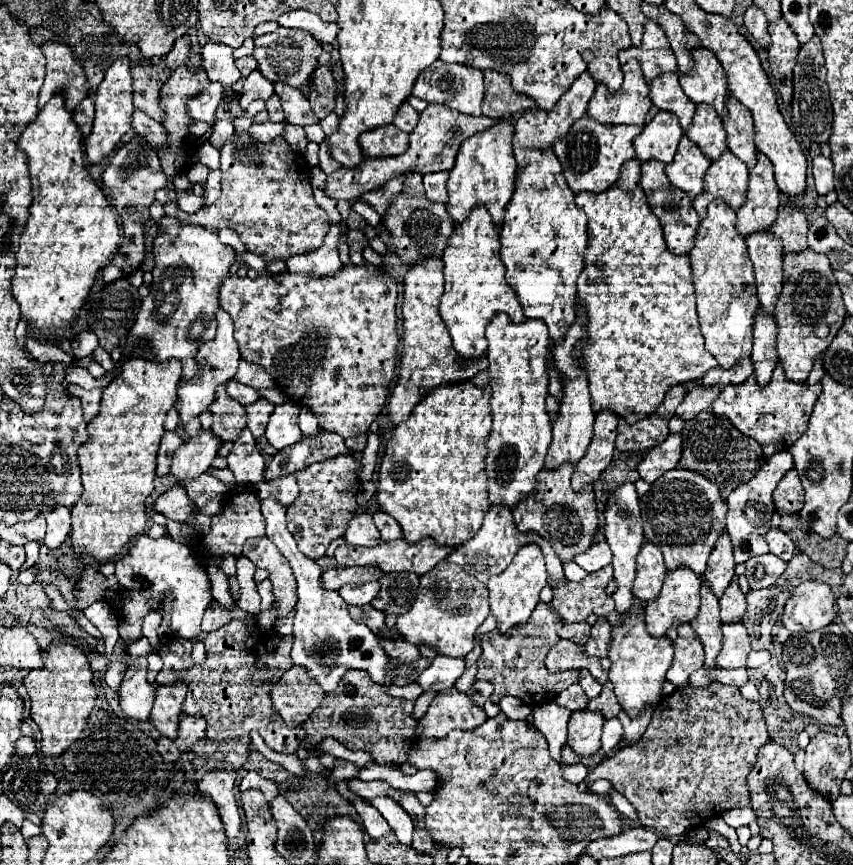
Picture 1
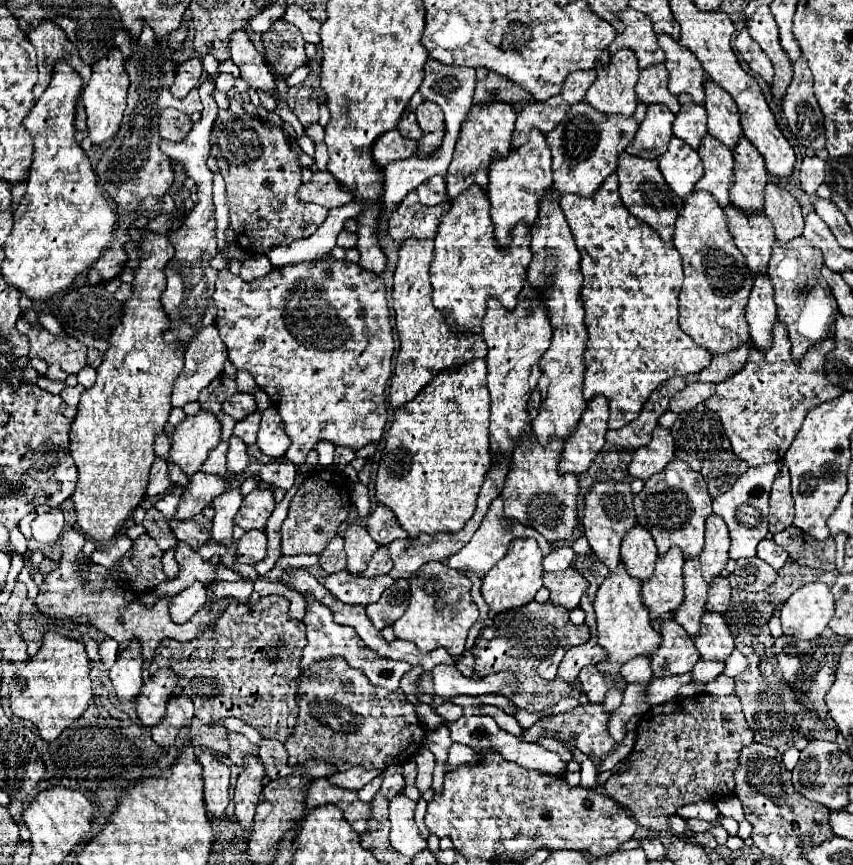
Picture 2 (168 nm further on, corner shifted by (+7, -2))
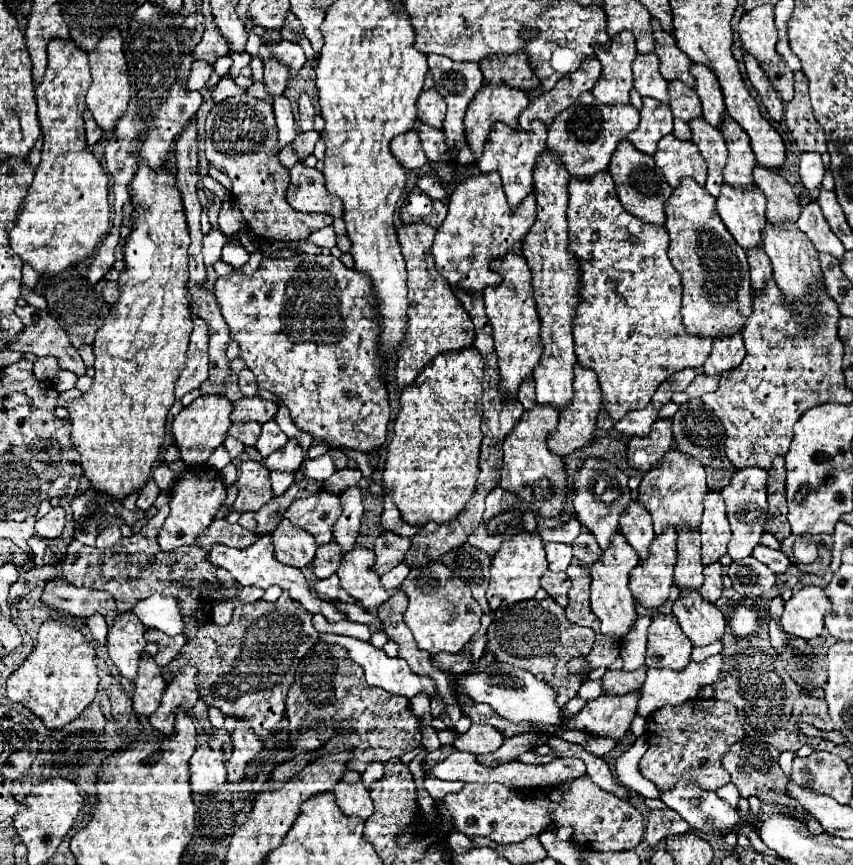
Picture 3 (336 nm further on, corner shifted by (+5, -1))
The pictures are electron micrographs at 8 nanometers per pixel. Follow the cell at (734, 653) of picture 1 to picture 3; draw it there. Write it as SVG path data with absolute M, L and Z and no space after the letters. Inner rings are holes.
M681 590L673 604L673 616L695 646L721 640L727 624L721 610L715 604L703 600L695 590Z

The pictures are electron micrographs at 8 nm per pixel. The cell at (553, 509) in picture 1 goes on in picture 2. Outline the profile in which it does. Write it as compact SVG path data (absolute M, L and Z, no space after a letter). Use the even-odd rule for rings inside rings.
M553 439L547 447L543 447L539 443L531 443L531 447L519 447L519 451L515 451L515 467L511 467L511 471L507 473L505 487L501 491L501 497L505 501L505 515L525 527L533 527L549 543L569 541L573 537L577 523L579 523L579 517L577 517L579 481L575 475L559 475L557 465L561 459L561 451L563 451L563 443L559 443L557 439Z

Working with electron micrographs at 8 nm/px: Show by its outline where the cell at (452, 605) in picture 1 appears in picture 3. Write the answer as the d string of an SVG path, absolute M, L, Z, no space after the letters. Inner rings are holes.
M429 562L425 566L413 568L405 582L399 586L409 598L409 608L405 612L405 624L411 628L417 646L431 656L437 652L457 654L471 640L471 636L479 630L481 606L473 600L471 590L465 582L453 576L441 562Z

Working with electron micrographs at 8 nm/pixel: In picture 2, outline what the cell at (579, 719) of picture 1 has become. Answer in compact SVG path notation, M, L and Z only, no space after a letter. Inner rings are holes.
M585 705L585 707L575 707L563 715L557 715L555 719L543 719L543 721L537 721L533 727L529 727L523 735L525 741L535 741L541 733L555 733L559 739L575 745L579 751L583 751L585 755L589 757L603 757L607 753L613 751L615 747L615 741L611 739L609 731L607 731L607 713L603 711L601 705Z

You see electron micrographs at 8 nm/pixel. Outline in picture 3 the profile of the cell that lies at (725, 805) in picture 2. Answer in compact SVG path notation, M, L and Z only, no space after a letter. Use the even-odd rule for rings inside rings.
M729 782L729 784L725 784L725 786L721 786L719 790L717 790L717 794L719 794L719 798L723 798L725 802L729 802L731 806L737 806L737 802L739 802L739 792L737 792L737 788Z

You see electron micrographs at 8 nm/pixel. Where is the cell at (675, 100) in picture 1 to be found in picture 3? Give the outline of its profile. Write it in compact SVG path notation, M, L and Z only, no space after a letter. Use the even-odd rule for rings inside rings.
M637 54L633 60L633 88L641 96L655 98L657 102L669 102L667 80L659 74L659 58L657 54Z

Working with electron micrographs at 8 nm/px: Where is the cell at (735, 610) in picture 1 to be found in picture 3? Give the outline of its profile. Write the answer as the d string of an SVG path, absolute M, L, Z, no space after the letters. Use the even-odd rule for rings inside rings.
M713 562L703 568L703 586L699 592L707 602L717 602L721 598L723 584L721 584L721 564L719 562Z

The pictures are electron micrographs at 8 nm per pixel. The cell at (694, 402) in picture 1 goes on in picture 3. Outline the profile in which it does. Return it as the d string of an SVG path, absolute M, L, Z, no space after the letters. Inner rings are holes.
M697 374L695 380L693 380L683 392L677 392L671 400L673 400L675 404L685 404L685 402L689 402L691 398L699 398L699 396L703 396L703 394L707 394L707 392L717 390L717 384L719 384L719 378L717 378L717 376Z

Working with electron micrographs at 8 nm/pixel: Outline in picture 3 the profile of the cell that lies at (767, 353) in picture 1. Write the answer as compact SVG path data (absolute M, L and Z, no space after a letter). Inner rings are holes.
M761 246L747 250L747 260L751 272L751 286L755 288L755 292L761 292L765 288L765 282L771 278L771 262Z

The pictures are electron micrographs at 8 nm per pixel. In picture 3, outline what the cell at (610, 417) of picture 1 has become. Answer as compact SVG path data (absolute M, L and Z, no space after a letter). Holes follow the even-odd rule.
M575 362L573 370L575 370L575 378L573 378L573 398L571 398L571 404L561 410L557 430L547 436L549 438L547 440L549 450L553 454L559 454L559 456L567 456L567 454L583 448L587 442L591 442L593 430L595 430L595 422L597 422L597 414L599 414L599 404L601 404L601 388L599 388L595 372L587 370L579 362Z

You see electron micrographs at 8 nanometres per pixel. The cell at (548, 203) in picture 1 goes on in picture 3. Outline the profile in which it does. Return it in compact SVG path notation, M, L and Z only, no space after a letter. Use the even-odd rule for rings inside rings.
M541 120L533 122L531 132L513 130L513 128L505 126L505 124L501 124L501 122L497 122L493 126L493 130L489 132L489 138L485 142L483 154L477 160L477 168L481 172L493 172L493 170L497 170L501 174L503 190L505 190L505 196L507 196L507 202L509 202L511 208L517 208L519 202L529 192L533 192L533 170L535 170L537 156L547 148L545 140L547 140L547 126Z

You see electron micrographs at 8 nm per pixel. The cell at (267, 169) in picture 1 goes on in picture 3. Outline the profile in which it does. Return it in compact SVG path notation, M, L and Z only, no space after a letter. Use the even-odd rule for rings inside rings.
M241 94L241 96L233 96L233 98L225 98L221 102L217 102L211 110L211 114L207 116L207 124L205 124L205 156L209 160L209 164L213 164L217 170L221 170L223 174L227 174L233 182L233 198L239 204L243 218L247 220L249 228L259 236L259 238L267 238L267 240L305 240L309 238L311 232L317 232L325 226L333 224L333 218L329 214L303 214L297 212L295 208L291 208L285 202L285 190L289 184L289 170L285 170L279 160L277 160L277 138L273 136L273 124L275 124L275 114L273 114L273 106L265 100L253 98L249 94Z

